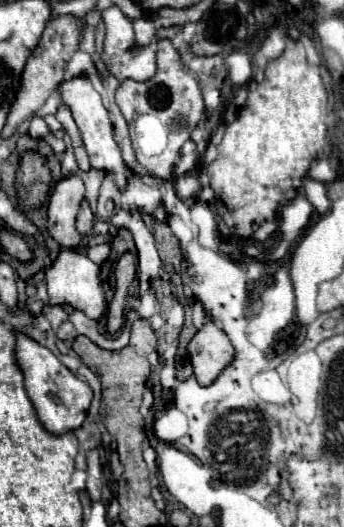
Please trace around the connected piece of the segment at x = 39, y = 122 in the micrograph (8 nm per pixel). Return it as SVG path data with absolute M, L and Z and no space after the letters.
M33 116L31 126L29 126L29 134L31 134L33 138L43 138L45 134L49 134L49 126L45 124L45 120L43 120L43 118Z

